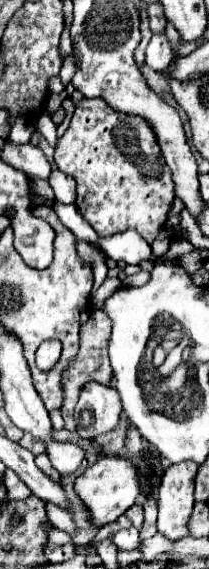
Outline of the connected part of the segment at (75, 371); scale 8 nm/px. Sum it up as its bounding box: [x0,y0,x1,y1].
[61,311,113,431]

